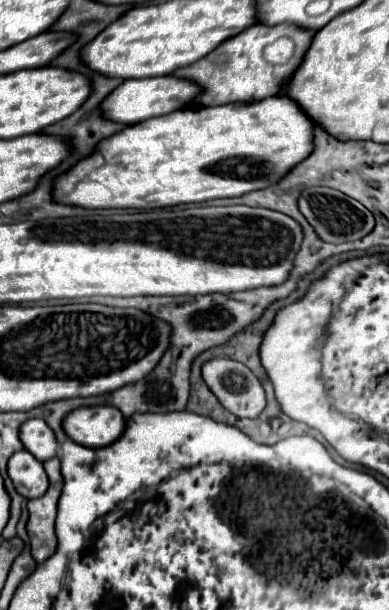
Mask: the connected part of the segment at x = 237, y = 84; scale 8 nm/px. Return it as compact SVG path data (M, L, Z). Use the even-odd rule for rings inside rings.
M251 25L251 29L239 33L239 37L231 37L231 41L223 41L223 45L219 45L219 49L215 49L215 53L209 53L207 57L203 57L203 61L195 61L195 65L177 69L177 73L173 73L173 77L183 77L193 81L195 85L201 87L201 91L197 93L197 97L191 101L193 107L215 107L215 105L223 105L223 103L251 103L251 101L259 101L265 97L273 97L279 93L281 83L287 81L293 71L299 67L305 51L311 45L315 31L305 31L299 29L297 25L275 25L275 27L265 27L265 25ZM279 37L289 37L295 43L295 53L293 57L283 63L283 65L271 65L265 61L263 57L263 49L277 41ZM225 53L229 55L229 63L223 69L217 69L213 65L213 59Z

